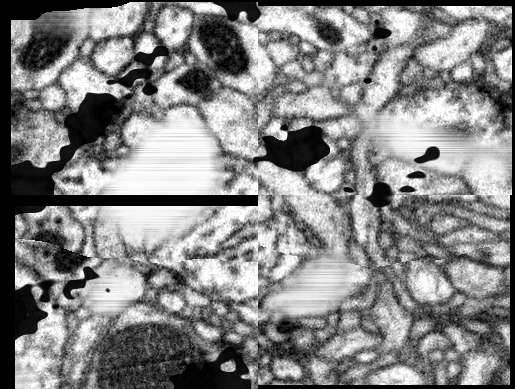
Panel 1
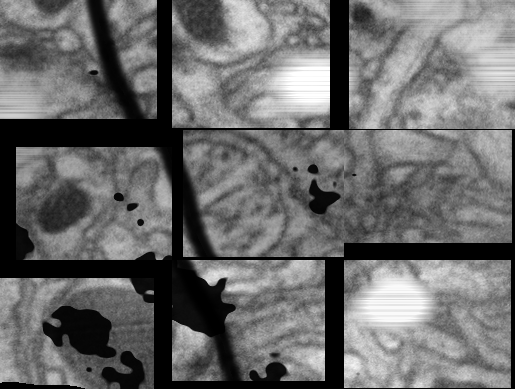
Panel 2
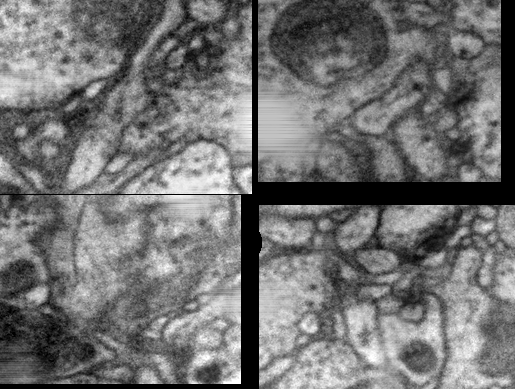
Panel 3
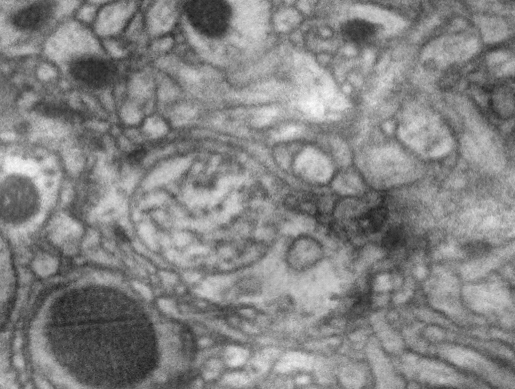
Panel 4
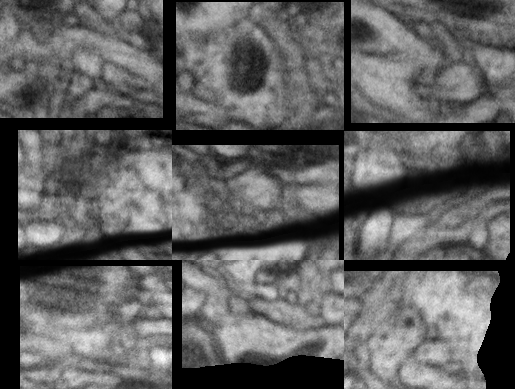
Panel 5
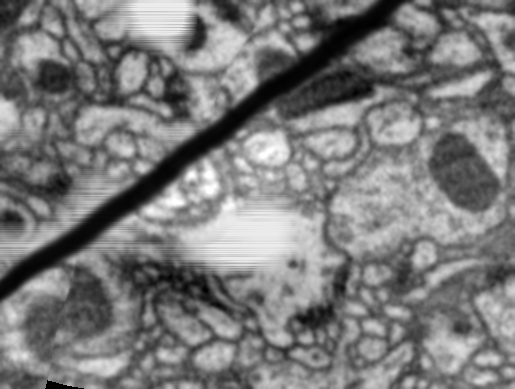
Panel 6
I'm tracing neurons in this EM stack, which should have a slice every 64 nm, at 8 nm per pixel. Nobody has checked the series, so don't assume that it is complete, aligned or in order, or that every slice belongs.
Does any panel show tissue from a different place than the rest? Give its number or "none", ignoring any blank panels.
3

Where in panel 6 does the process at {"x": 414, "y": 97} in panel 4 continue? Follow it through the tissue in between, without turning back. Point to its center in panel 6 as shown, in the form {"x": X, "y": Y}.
{"x": 397, "y": 124}

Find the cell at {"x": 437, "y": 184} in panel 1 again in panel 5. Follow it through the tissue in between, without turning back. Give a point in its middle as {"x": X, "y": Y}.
{"x": 327, "y": 202}

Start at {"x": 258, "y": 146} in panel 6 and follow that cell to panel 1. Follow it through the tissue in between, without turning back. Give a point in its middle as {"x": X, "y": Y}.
{"x": 327, "y": 175}

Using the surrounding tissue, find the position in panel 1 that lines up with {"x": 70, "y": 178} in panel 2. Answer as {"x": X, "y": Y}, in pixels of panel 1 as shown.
{"x": 37, "y": 219}

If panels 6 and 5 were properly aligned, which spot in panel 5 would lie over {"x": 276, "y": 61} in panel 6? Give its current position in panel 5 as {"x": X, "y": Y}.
{"x": 242, "y": 45}

